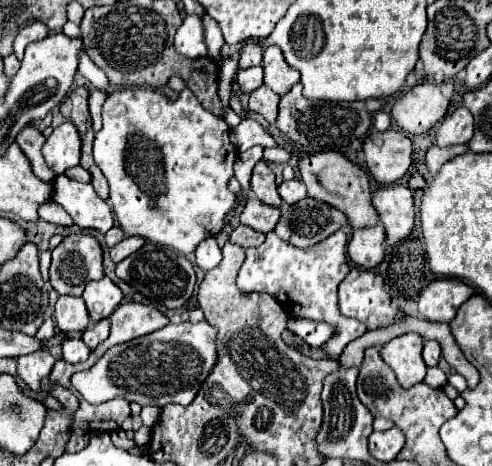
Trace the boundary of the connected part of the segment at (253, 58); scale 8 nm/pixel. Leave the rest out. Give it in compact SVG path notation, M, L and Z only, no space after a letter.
M248 43L240 49L240 69L258 67L262 63L262 49L256 43Z

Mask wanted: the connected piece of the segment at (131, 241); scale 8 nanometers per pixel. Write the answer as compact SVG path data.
M126 237L126 239L122 239L118 245L114 245L110 249L110 257L112 257L114 263L120 263L128 255L136 253L144 243L146 243L146 239L142 239L142 237Z

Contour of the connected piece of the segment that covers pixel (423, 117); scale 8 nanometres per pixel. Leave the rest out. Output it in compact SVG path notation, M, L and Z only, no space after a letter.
M420 83L400 97L392 107L394 121L410 135L428 133L440 119L444 119L450 101L442 95L438 85Z

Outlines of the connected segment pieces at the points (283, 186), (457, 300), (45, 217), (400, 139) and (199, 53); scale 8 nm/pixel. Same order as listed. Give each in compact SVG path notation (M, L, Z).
M298 179L282 181L282 183L278 185L278 193L280 193L282 201L286 201L288 205L292 205L292 203L296 203L296 201L300 201L300 199L306 197L306 187L304 187L304 183L298 181Z
M438 279L420 293L418 311L428 321L450 323L458 307L472 295L474 289L460 279Z
M54 201L44 203L40 207L40 213L38 215L40 215L42 221L50 221L50 223L56 223L56 225L72 225L72 219L66 213L66 209L62 205L54 203Z
M370 131L364 139L366 169L380 185L396 183L412 165L412 141L402 131Z
M188 15L184 23L180 25L176 37L174 37L174 47L178 53L198 59L206 57L206 45L202 39L202 17L198 15Z

